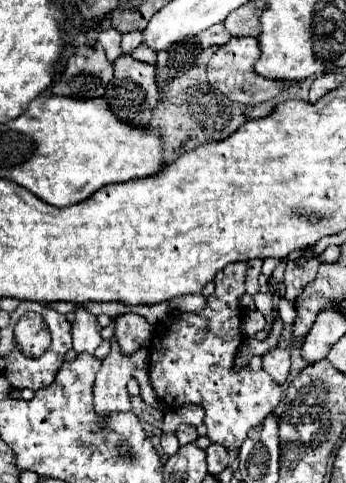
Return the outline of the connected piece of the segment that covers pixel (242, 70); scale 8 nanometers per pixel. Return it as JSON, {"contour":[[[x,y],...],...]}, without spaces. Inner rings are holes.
{"contour":[[[232,37],[226,45],[222,45],[208,63],[208,83],[216,87],[222,95],[226,95],[230,101],[256,105],[262,101],[270,101],[272,97],[278,97],[284,93],[284,89],[290,89],[288,83],[282,81],[266,81],[264,77],[258,77],[254,73],[254,63],[258,61],[258,41],[254,37]]]}

